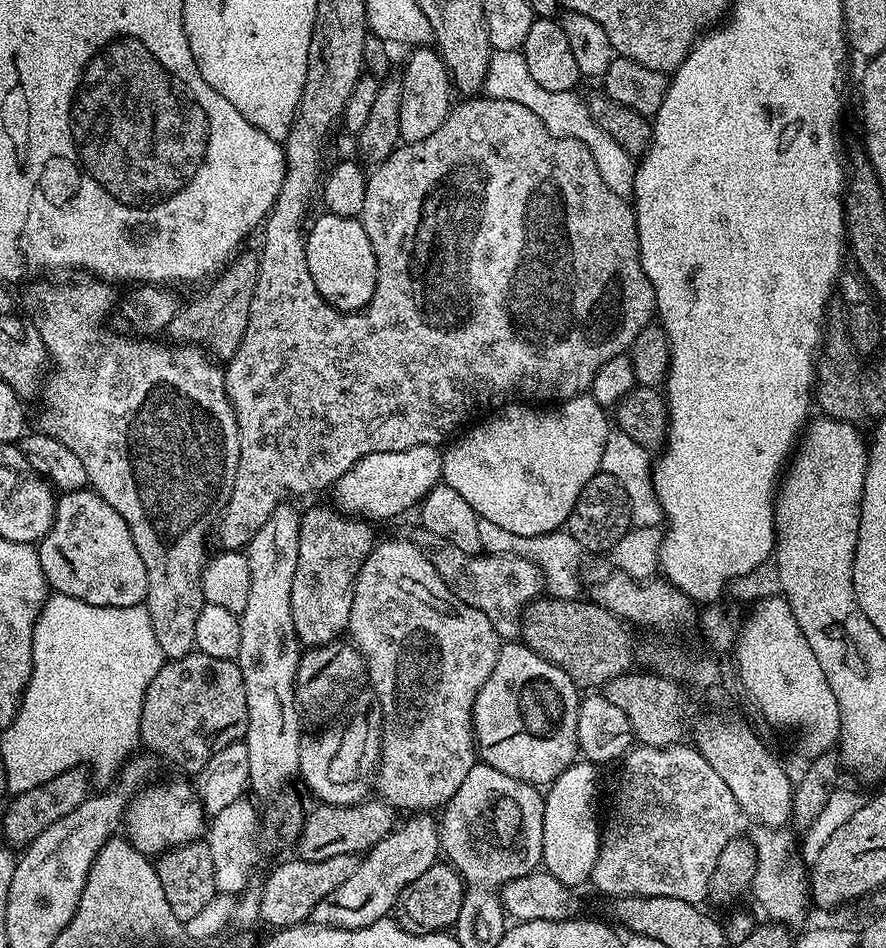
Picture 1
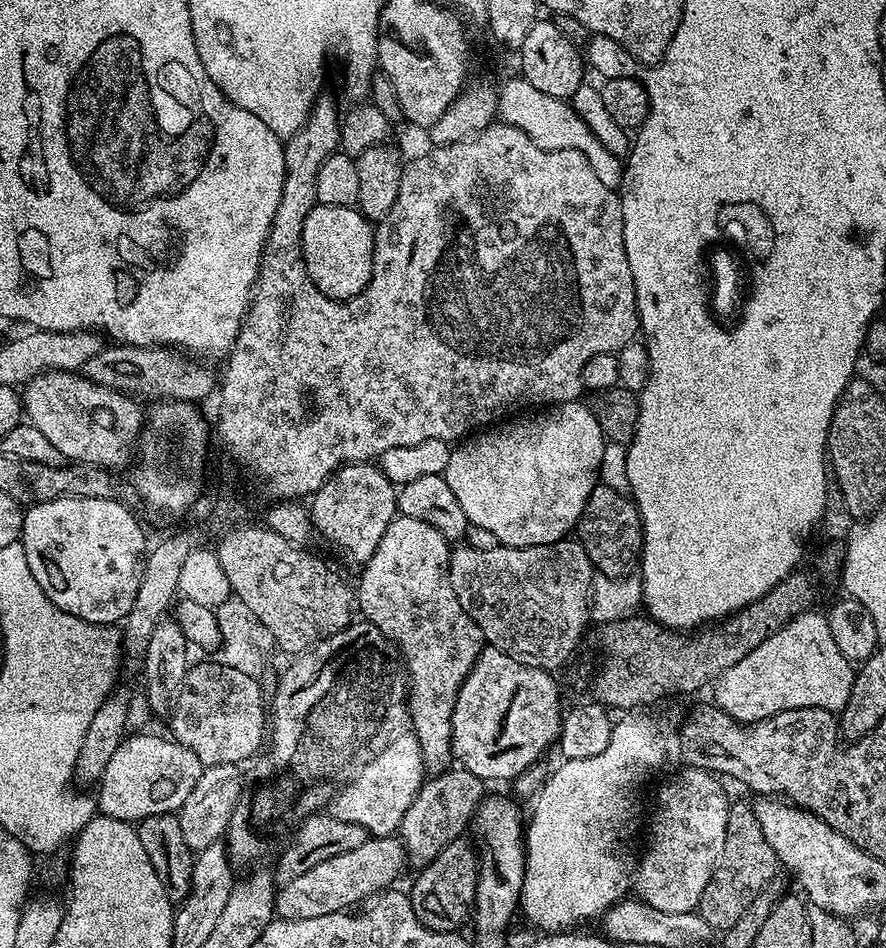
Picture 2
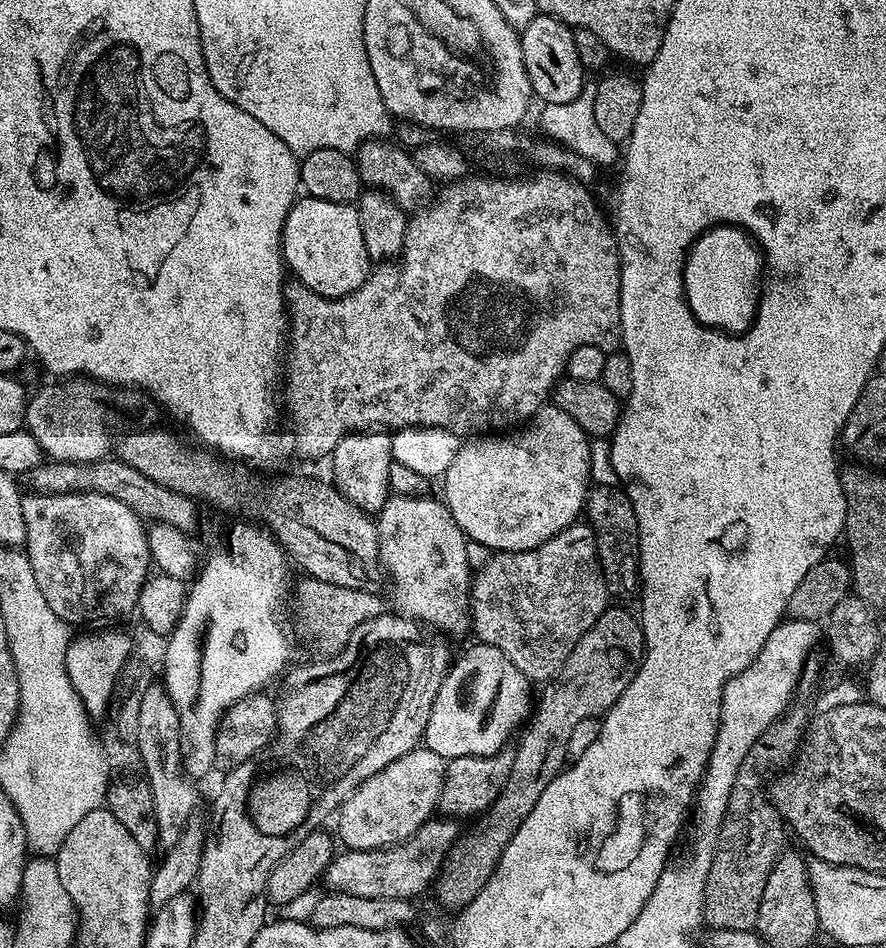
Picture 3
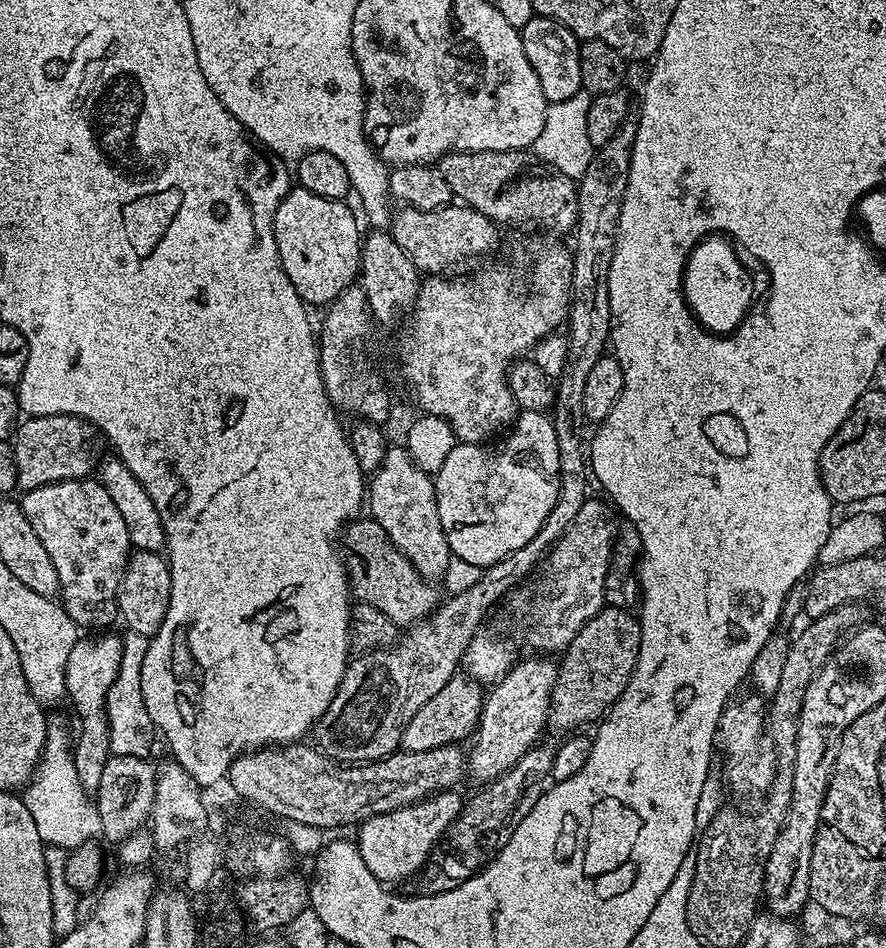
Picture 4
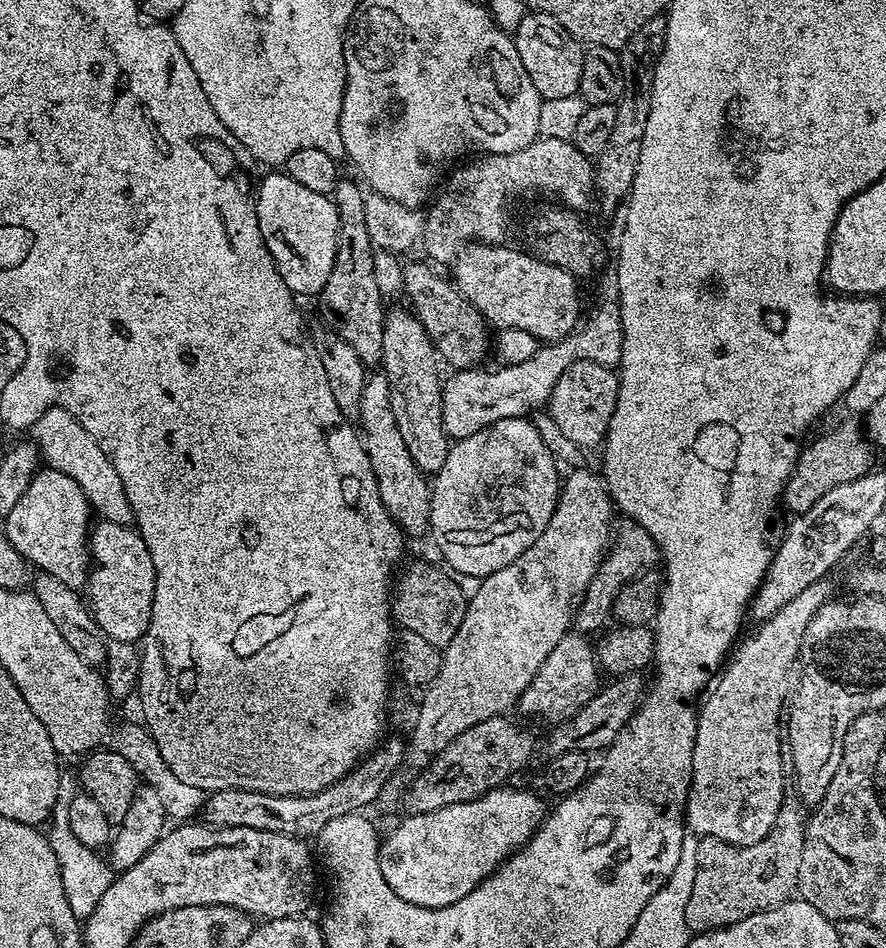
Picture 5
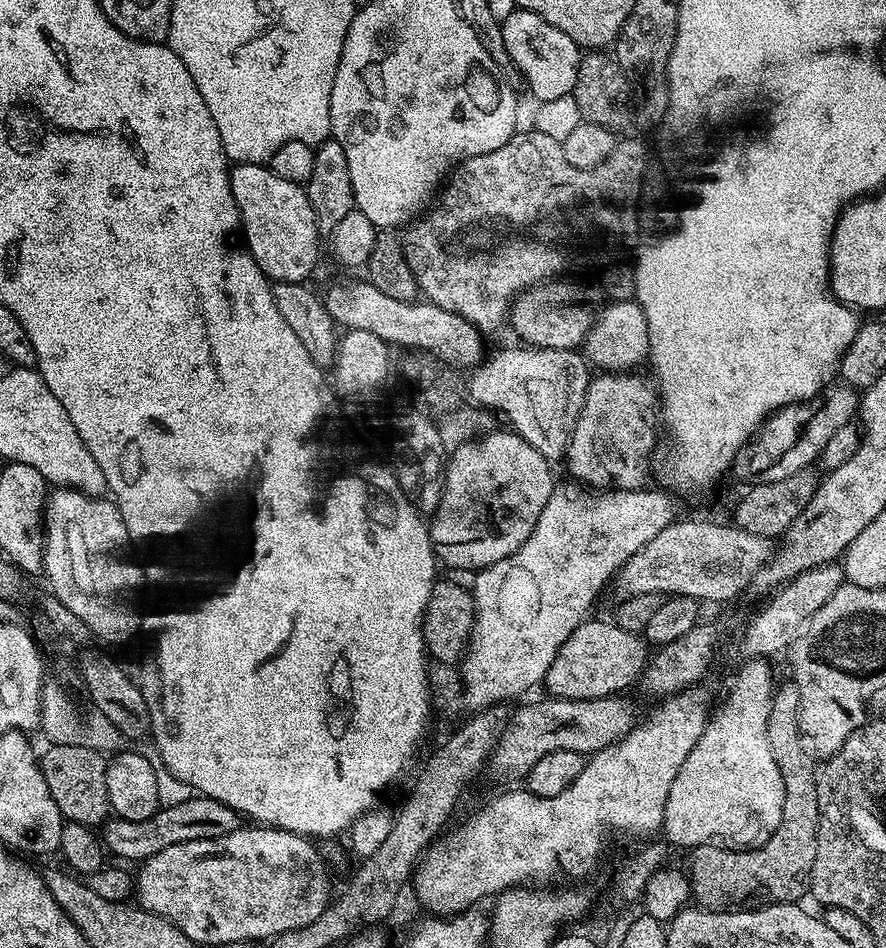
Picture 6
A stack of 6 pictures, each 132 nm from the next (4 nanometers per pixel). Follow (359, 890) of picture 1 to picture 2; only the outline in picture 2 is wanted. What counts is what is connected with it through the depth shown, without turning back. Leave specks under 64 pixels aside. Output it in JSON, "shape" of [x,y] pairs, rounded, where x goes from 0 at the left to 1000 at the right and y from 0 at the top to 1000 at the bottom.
{"shape":[[[518,808],[501,813],[506,812],[489,823],[488,820],[480,822],[467,846],[463,846],[463,854],[454,859],[449,885],[456,891],[459,910],[464,915],[466,911],[466,917],[481,915],[505,890],[520,885],[529,877],[533,861],[549,839],[547,824]]]}

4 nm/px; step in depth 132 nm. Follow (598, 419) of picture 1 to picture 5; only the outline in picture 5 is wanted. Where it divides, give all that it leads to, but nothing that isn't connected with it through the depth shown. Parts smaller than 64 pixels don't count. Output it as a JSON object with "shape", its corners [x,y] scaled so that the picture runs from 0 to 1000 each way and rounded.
{"shape":[[[589,439],[567,441],[514,465],[503,479],[503,487],[499,487],[499,496],[491,498],[483,524],[483,561],[497,581],[495,590],[510,603],[543,610],[558,605],[558,601],[576,597],[585,584],[594,584],[607,572],[607,563],[616,559],[632,524],[634,498],[628,495],[628,485],[613,458],[598,444]]]}

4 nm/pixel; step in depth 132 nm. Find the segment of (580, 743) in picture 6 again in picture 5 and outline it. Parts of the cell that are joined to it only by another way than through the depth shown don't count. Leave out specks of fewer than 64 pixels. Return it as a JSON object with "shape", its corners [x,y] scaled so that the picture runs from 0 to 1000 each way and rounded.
{"shape":[[[572,754],[549,757],[530,770],[521,770],[503,791],[484,802],[483,807],[473,811],[470,819],[454,835],[456,857],[471,861],[485,854],[499,854],[499,850],[512,850],[517,846],[530,846],[547,840],[554,831],[574,826],[581,814],[587,814],[596,806],[600,793],[600,776],[591,768],[586,768]]]}

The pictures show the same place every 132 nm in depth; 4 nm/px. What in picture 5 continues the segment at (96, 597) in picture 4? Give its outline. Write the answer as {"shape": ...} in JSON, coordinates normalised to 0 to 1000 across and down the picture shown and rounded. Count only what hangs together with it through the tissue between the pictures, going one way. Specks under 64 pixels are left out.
{"shape":[[[50,492],[42,497],[25,525],[16,530],[16,538],[2,551],[2,559],[33,596],[42,595],[44,602],[90,622],[98,617],[102,602],[99,544],[99,526],[93,521],[93,513],[84,504],[74,504],[74,500]]]}

